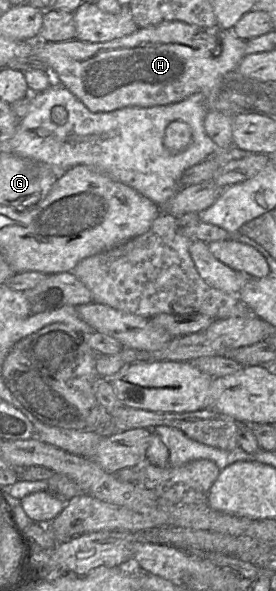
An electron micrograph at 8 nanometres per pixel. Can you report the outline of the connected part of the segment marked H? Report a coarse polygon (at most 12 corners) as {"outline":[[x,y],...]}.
{"outline":[[182,21],[107,42],[34,40],[91,112],[208,92],[246,55]]}

